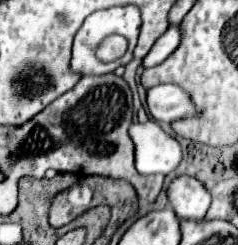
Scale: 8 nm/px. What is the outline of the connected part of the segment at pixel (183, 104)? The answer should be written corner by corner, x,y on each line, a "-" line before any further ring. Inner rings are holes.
159,84
155,88
149,88
147,106
153,120
167,124
199,114
199,108
191,100
191,94
175,84

